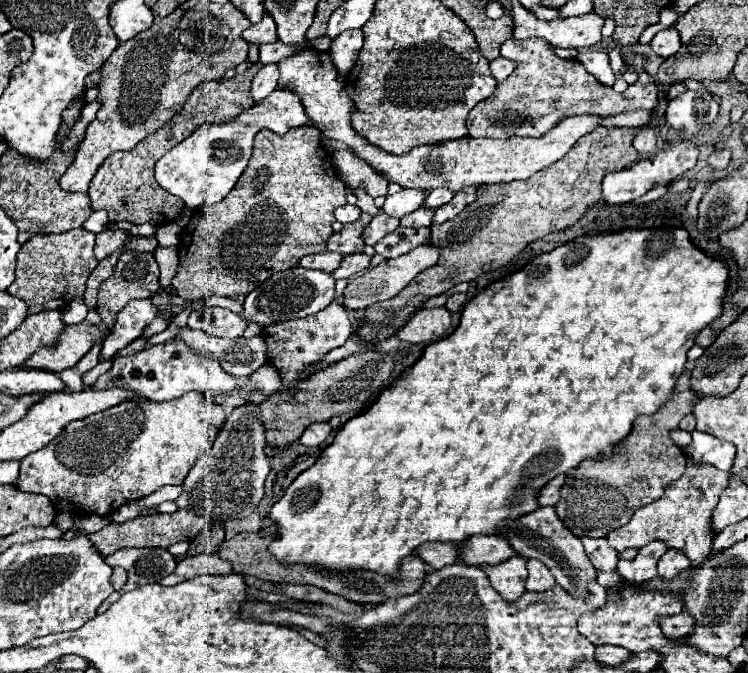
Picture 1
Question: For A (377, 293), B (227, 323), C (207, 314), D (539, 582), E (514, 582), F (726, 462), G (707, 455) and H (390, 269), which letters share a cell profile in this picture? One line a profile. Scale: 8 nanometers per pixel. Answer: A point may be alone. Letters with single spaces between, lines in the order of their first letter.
A H
B C
D
E
F G

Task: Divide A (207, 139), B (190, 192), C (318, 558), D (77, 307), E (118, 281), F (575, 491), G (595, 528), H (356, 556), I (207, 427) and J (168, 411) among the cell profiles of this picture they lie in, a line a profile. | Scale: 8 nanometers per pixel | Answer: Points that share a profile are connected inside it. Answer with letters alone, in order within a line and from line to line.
A B
C H
D
E
F G
I J

